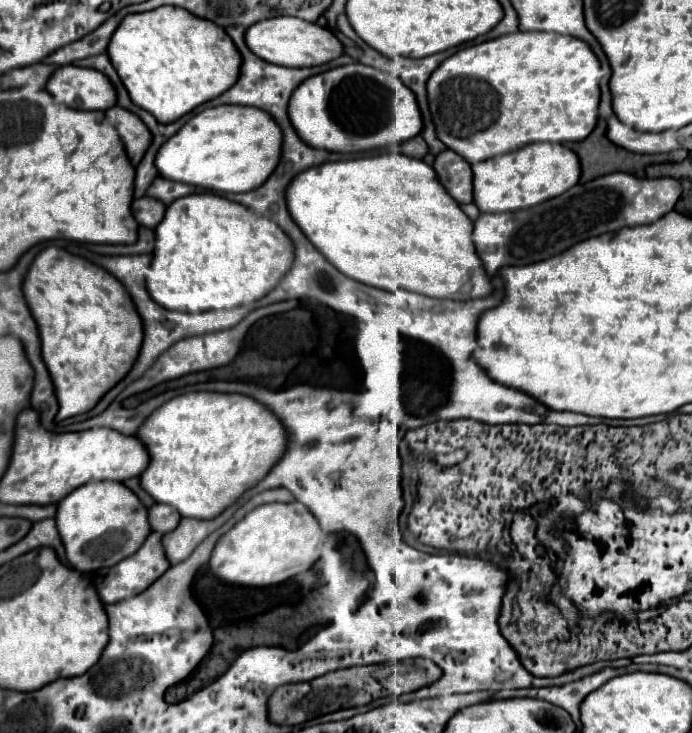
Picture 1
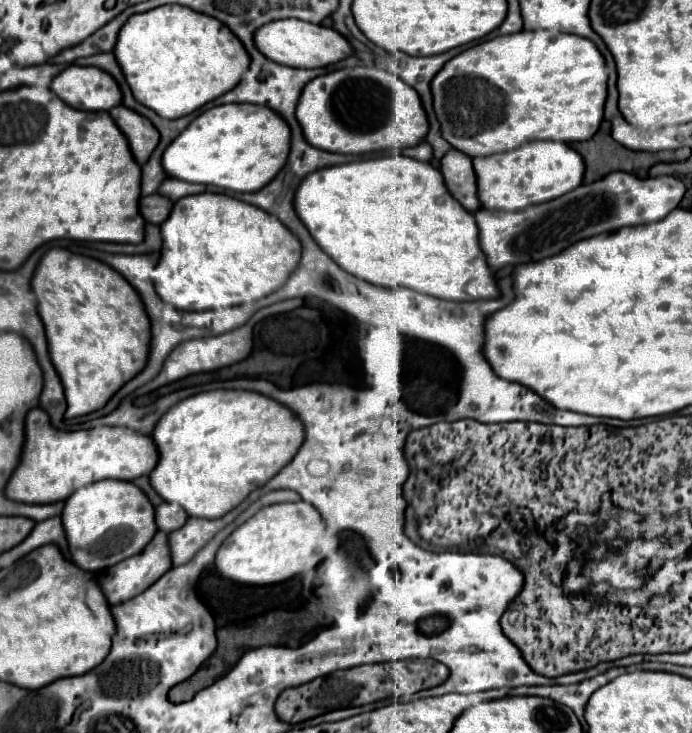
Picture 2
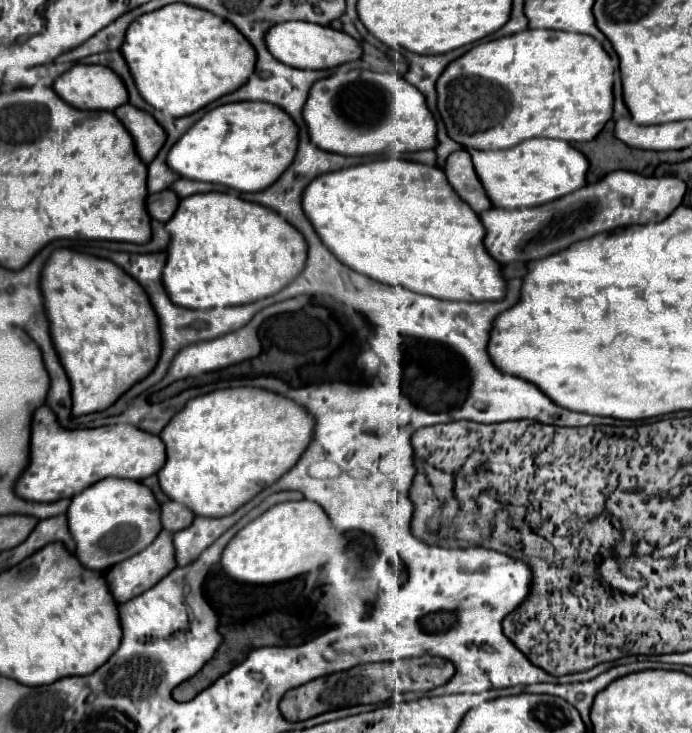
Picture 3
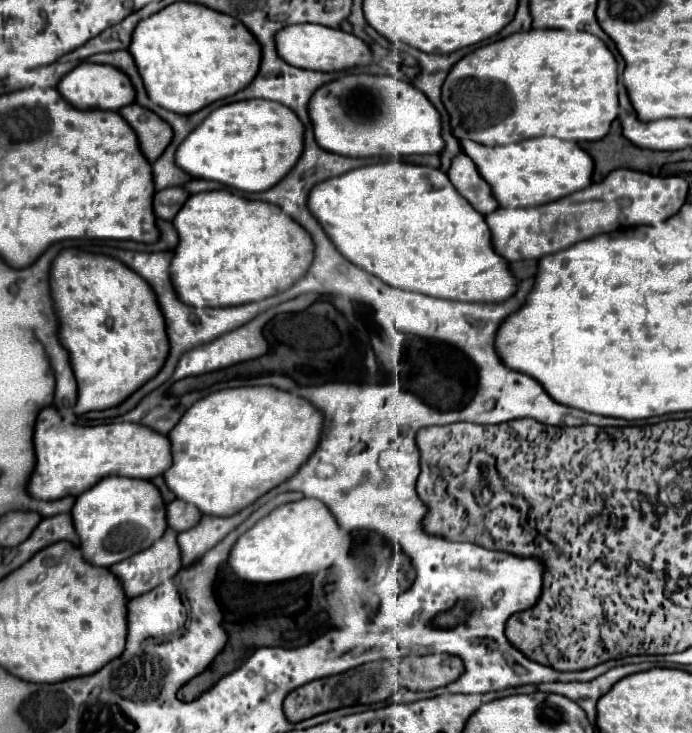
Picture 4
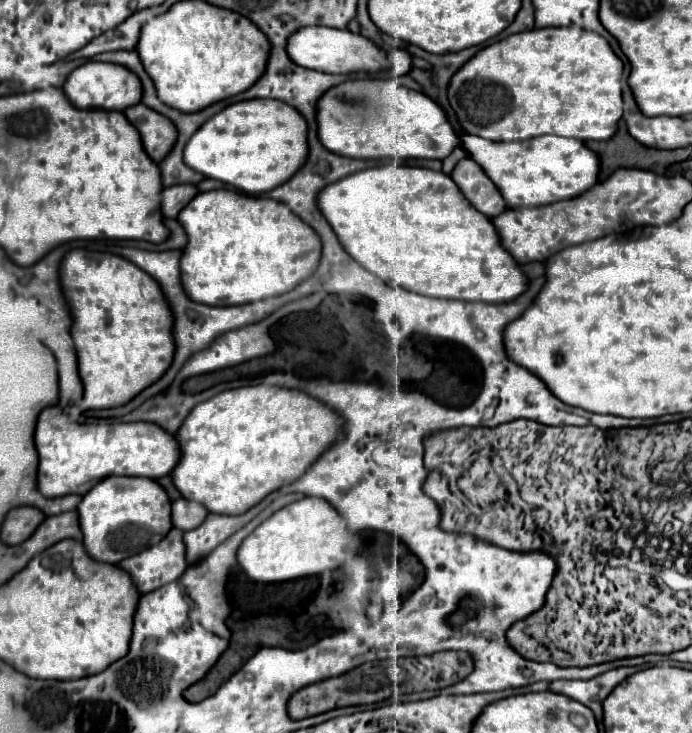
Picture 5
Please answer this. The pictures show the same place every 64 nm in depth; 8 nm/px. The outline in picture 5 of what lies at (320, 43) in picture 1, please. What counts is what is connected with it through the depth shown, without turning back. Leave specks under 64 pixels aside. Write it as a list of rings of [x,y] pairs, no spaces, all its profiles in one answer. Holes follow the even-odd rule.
[[[304,26],[292,32],[286,40],[286,52],[292,58],[294,64],[318,70],[318,72],[328,72],[328,74],[350,74],[350,72],[376,72],[376,70],[386,70],[390,68],[392,72],[404,72],[408,74],[410,70],[410,54],[402,52],[402,68],[392,68],[388,62],[388,56],[378,50],[368,38],[360,34],[352,34],[348,30],[336,30],[336,28],[326,28],[326,26]]]

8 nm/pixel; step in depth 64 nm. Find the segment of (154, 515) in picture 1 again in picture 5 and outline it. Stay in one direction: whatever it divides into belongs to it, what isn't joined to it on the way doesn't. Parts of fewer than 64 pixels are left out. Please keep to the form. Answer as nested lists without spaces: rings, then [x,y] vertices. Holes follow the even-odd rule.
[[[180,498],[172,502],[172,526],[182,532],[200,526],[206,514],[208,514],[206,508],[200,508],[200,504],[192,504],[190,500]]]

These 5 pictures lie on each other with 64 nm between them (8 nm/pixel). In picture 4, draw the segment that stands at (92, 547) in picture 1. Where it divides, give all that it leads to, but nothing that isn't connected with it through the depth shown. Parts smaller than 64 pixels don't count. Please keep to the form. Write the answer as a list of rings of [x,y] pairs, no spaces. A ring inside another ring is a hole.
[[[104,478],[94,488],[80,494],[72,506],[72,522],[76,528],[76,534],[80,538],[80,550],[86,562],[92,566],[110,568],[112,564],[126,560],[128,556],[146,550],[152,546],[166,530],[166,506],[160,498],[158,488],[152,482],[134,480],[134,478]]]

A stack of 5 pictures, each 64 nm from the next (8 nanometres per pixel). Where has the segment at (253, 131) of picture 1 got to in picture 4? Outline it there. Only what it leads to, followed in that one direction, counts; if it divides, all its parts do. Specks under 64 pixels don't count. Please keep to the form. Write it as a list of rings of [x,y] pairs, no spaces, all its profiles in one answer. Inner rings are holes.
[[[244,100],[212,110],[176,150],[176,164],[190,176],[214,180],[242,192],[264,192],[278,184],[302,152],[304,126],[290,108],[272,100]]]

